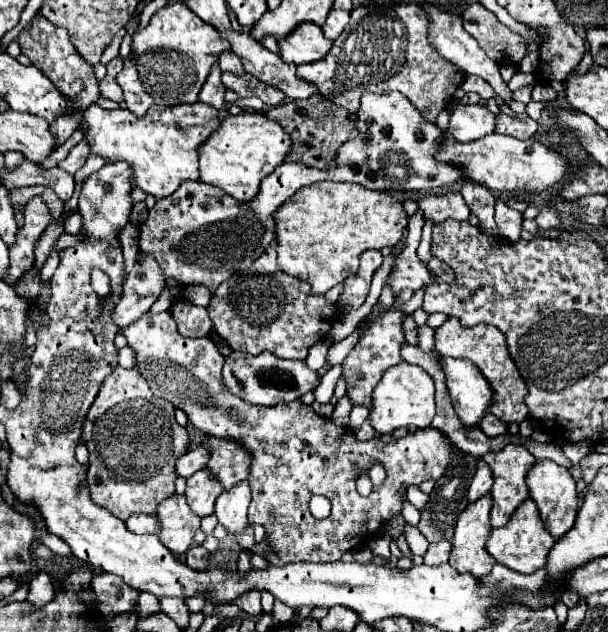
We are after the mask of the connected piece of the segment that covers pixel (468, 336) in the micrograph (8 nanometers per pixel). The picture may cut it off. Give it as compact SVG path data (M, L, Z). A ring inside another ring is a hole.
M449 317L439 329L435 329L435 349L443 357L455 357L455 359L469 359L473 361L479 371L491 381L491 387L495 391L495 399L491 405L491 413L499 417L505 423L521 423L523 419L529 417L527 405L525 405L525 395L527 387L509 355L507 349L507 339L505 335L493 327L493 325L477 325L477 327L463 327L459 319Z

